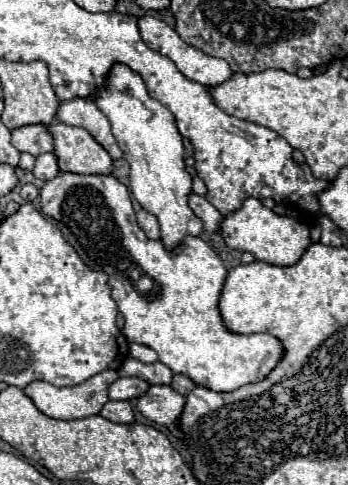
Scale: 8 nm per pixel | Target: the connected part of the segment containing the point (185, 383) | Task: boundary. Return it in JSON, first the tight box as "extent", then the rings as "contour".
{"extent":[171,374,195,396],"contour":[[[173,374],[173,380],[171,380],[171,386],[179,392],[179,394],[183,394],[183,396],[187,396],[193,388],[195,388],[195,382],[191,380],[191,378],[187,378],[187,376],[183,376],[183,374]]]}

